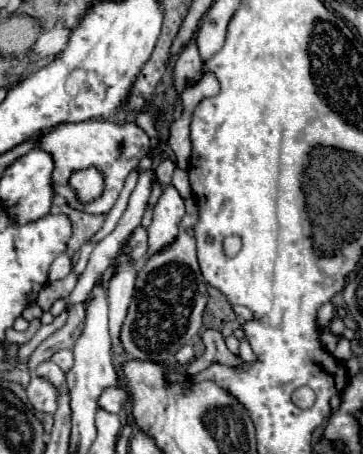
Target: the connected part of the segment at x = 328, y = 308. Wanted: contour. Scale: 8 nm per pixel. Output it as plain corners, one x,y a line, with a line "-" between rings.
325,303
325,305
321,305
319,311
317,311
317,325
323,329
323,327
333,319
333,315
335,315
335,307
333,307
333,303

